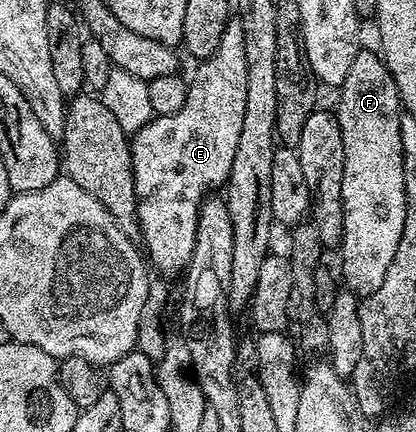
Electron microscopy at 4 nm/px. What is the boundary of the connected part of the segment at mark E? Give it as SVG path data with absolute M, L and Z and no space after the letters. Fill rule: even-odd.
M235 19L229 20L222 35L222 43L218 43L218 51L203 58L197 65L200 66L196 74L188 81L188 94L186 103L182 103L182 111L174 111L174 115L153 116L151 121L130 137L140 241L151 268L160 275L180 275L185 272L194 253L200 205L210 191L218 190L216 188L219 185L221 188L227 182L230 167L234 163L238 134L242 131L242 115L246 115L246 39L242 39L242 23Z

